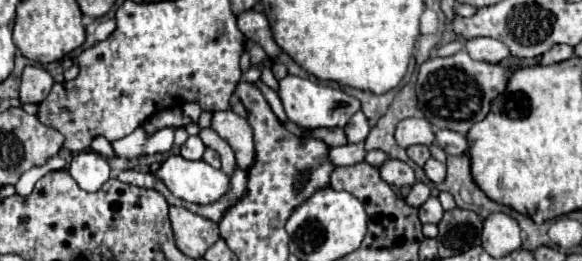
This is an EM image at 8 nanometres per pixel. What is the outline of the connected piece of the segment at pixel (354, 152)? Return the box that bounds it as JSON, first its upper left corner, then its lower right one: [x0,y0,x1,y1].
[330,145,366,165]

